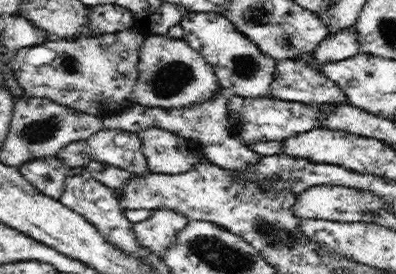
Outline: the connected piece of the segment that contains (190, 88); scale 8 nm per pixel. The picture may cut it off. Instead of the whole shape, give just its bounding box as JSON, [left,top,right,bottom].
[132,35,220,107]

